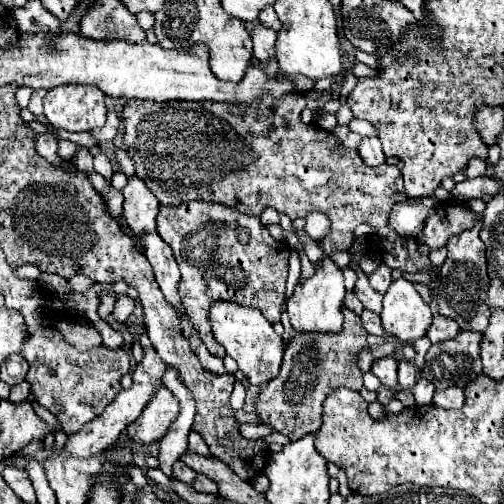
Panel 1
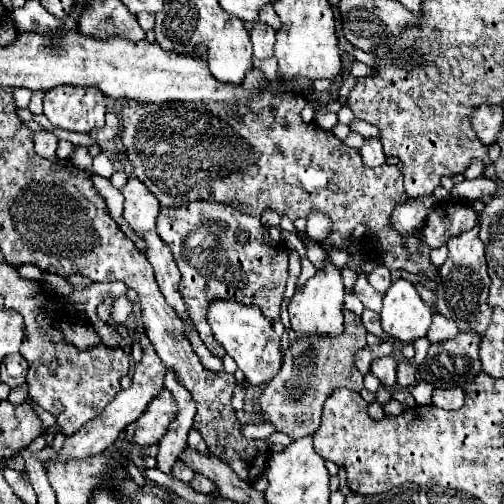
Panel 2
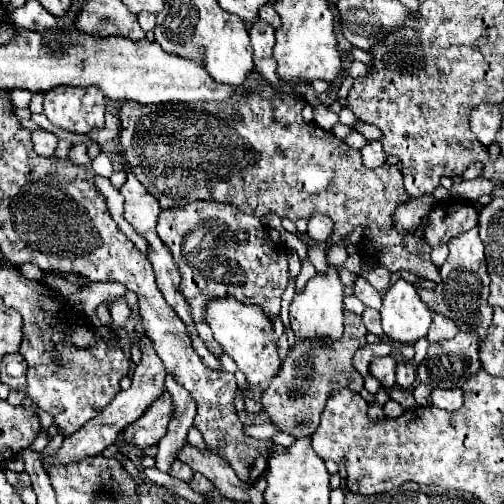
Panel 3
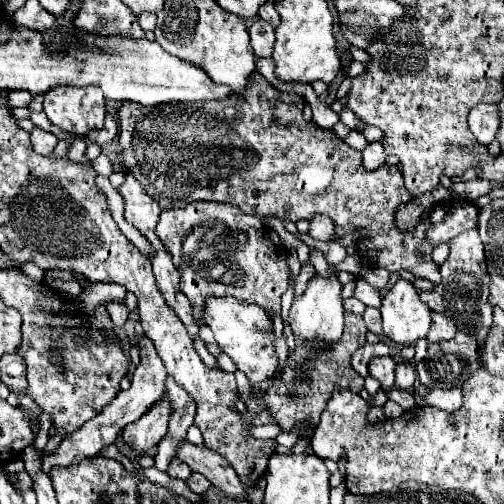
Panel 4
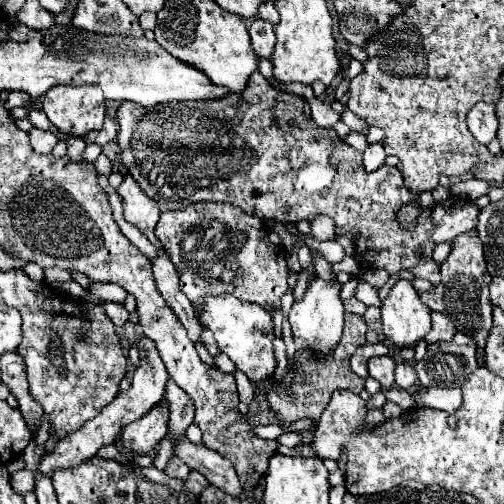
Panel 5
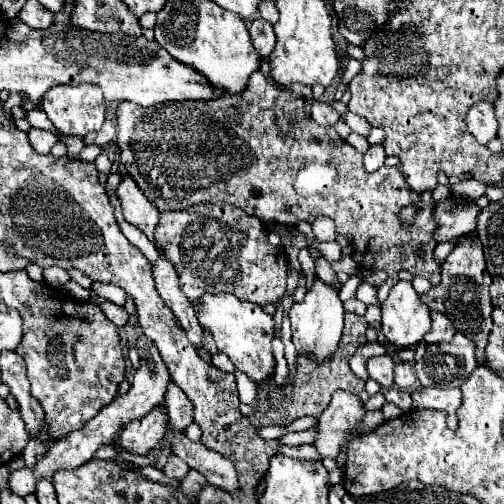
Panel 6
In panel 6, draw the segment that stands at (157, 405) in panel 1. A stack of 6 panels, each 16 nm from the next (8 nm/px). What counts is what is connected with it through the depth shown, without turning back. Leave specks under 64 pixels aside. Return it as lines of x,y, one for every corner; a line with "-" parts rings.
154,408
148,416
128,422
124,426
124,432
120,432
120,446
132,454
146,456
162,440
166,420
168,416
164,416
158,408

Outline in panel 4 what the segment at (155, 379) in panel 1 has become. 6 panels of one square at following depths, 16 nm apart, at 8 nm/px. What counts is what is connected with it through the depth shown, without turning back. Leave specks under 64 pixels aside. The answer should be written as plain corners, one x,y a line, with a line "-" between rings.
146,336
140,338
138,342
138,348
140,348
140,366
134,370
134,376
132,376
132,386
126,390
126,392
120,392
108,406
102,408
102,412
88,420
80,430
68,434
62,438
60,446
54,450
54,454
50,456
44,456
42,458
42,466
40,470
44,474
50,476
50,470
52,468
66,468
66,466
74,466
74,464
80,464
82,460
86,458
92,458
96,456
104,446
108,444
114,444
118,434
122,432
122,428
134,420
138,420
140,416
144,416
148,412
148,408
152,408
152,404
156,404
164,392
166,392
166,378
168,378
168,372
164,368
164,362
160,360
160,356
156,354
156,348
152,344
152,340
148,340

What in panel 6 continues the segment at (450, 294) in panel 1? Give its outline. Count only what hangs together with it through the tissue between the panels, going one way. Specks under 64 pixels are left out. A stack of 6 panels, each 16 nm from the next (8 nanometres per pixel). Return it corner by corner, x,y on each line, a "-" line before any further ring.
460,236
460,244
452,250
452,254
442,264
442,282
440,286
430,288
422,296
424,304
430,310
436,310
444,316
448,316
458,332
464,332
464,336
472,336
472,342
476,344
476,360
478,364
486,364
486,346
488,346
488,334
492,328
492,302
488,294
488,286
492,282
486,262
482,244
478,240
470,240
470,236

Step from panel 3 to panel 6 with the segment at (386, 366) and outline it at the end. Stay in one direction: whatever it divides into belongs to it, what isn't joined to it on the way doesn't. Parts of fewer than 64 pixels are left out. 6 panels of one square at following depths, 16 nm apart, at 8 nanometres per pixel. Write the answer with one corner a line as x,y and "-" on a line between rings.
388,354
368,358
366,370
368,370
368,376
380,384
382,392
386,392
388,388
394,386
394,362

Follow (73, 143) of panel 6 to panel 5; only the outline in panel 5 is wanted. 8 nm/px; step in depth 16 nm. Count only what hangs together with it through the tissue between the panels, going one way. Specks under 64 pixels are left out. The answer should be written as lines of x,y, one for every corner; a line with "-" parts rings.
72,136
72,138
66,138
66,144
68,144
68,150
70,150
68,158
70,158
70,160
74,160
74,162
82,162
82,150
86,148
84,140
82,140
82,138

